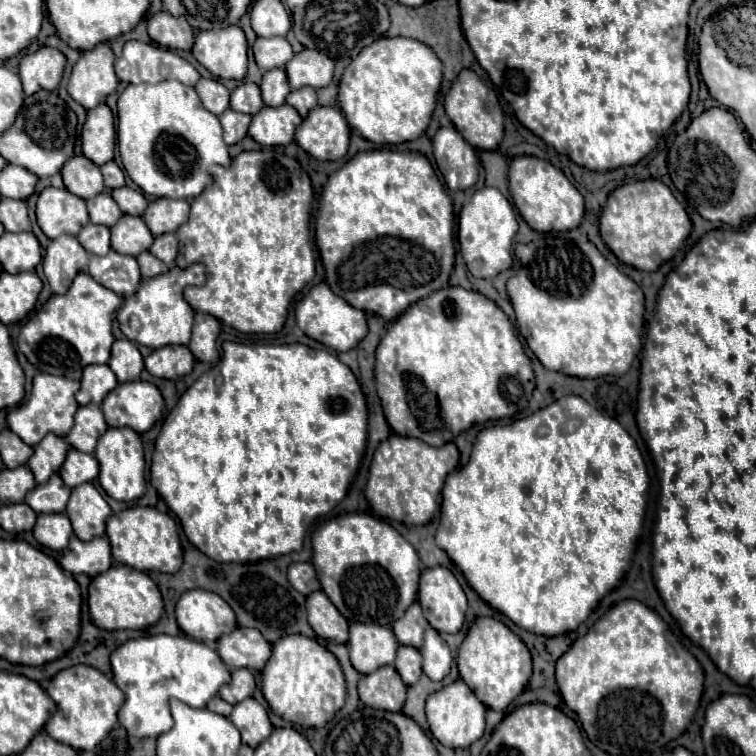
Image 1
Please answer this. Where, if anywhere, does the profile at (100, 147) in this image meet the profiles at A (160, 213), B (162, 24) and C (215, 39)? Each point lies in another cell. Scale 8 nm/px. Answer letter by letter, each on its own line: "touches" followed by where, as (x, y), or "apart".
A: apart
B: apart
C: apart

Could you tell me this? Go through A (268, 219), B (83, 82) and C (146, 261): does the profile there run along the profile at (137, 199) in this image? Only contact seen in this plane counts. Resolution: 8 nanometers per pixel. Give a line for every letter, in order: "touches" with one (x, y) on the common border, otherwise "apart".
A: apart
B: apart
C: apart

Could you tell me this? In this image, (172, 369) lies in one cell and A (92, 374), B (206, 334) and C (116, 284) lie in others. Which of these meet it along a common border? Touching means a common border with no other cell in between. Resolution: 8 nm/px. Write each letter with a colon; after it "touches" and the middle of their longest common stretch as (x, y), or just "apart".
A: apart
B: touches (192, 352)
C: apart

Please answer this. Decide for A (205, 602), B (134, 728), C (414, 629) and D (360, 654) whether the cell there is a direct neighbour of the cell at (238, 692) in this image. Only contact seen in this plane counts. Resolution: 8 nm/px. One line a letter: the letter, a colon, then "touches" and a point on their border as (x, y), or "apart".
A: apart
B: touches (226, 683)
C: apart
D: apart

